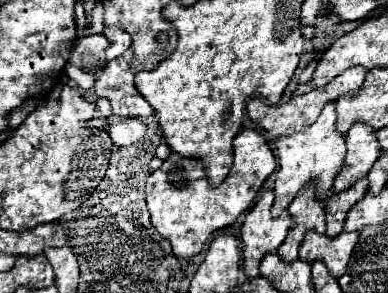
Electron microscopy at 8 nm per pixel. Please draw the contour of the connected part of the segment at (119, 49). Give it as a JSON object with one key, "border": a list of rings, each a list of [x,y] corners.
{"border":[[[107,28],[103,30],[105,38],[111,42],[109,50],[107,50],[107,62],[119,58],[129,46],[131,46],[131,36],[125,32],[125,30],[119,30],[119,28]]]}

